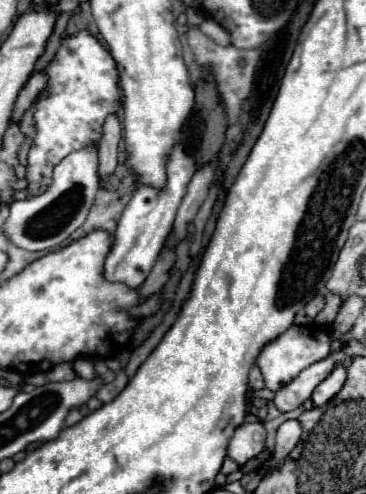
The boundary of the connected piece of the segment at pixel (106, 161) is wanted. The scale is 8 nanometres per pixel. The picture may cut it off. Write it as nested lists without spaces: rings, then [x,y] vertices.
[[[117,113],[107,115],[103,123],[103,135],[99,141],[99,175],[107,177],[117,167],[117,145],[121,141],[121,123]]]

